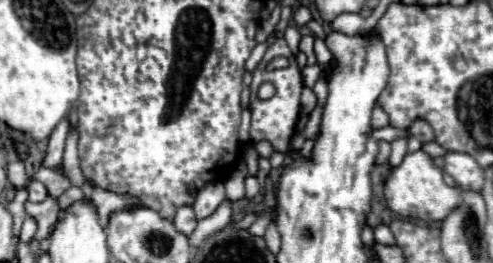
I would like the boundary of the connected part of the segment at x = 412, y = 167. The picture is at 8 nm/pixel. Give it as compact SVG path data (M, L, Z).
M422 149L416 153L408 153L402 161L402 165L394 167L386 181L386 201L388 207L404 217L438 223L444 221L456 207L462 205L462 193L456 185L448 185L444 179L444 173L440 167L434 165L432 157L426 155Z

